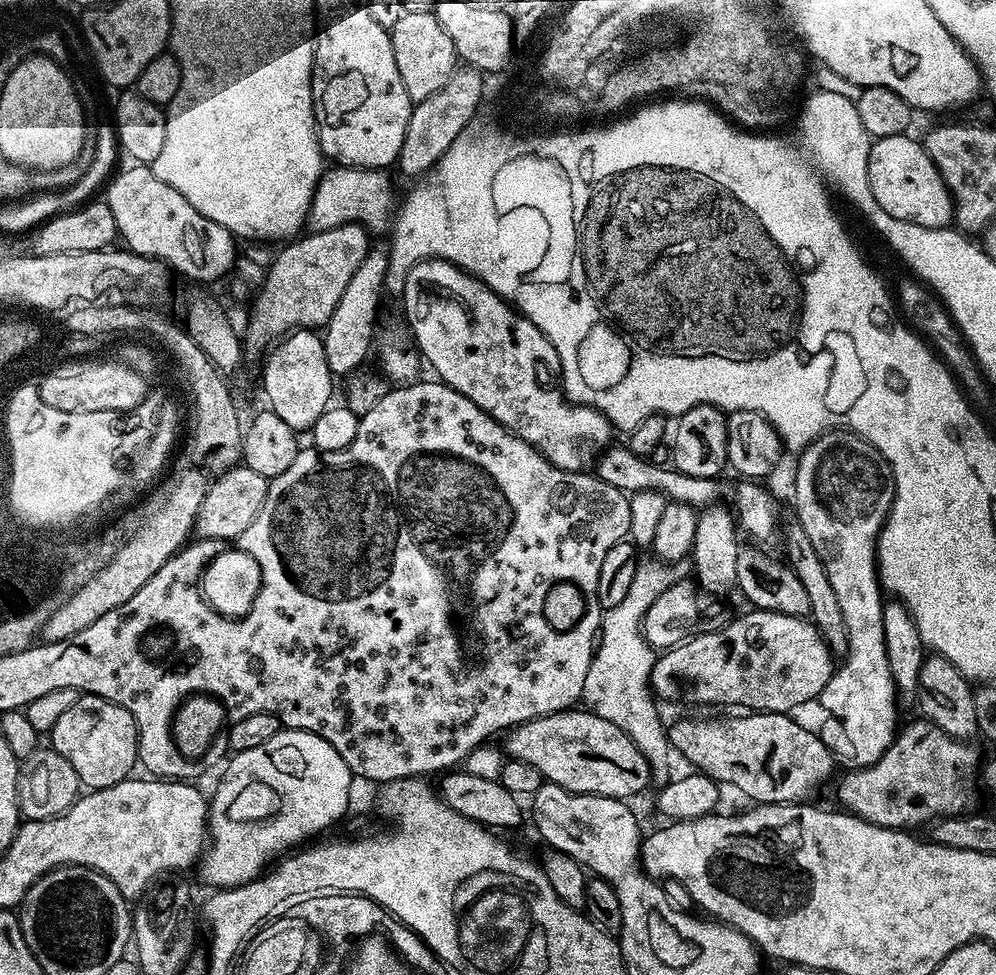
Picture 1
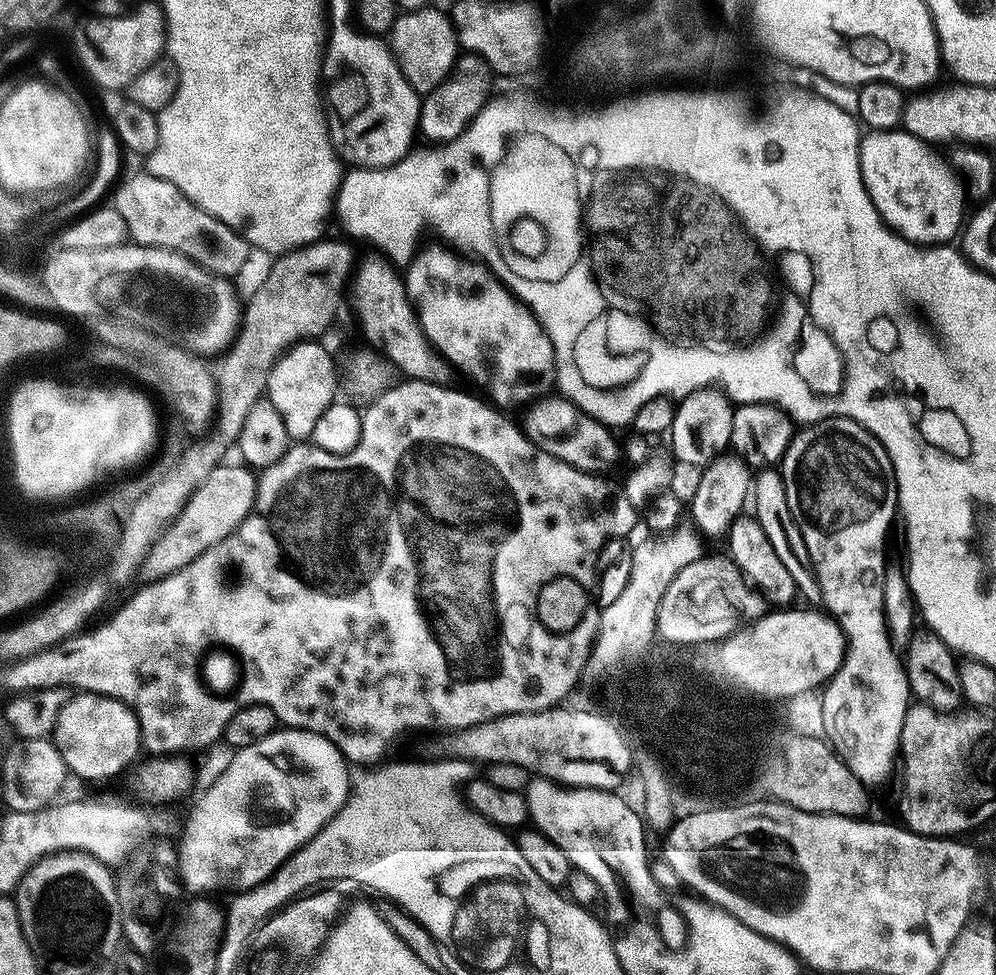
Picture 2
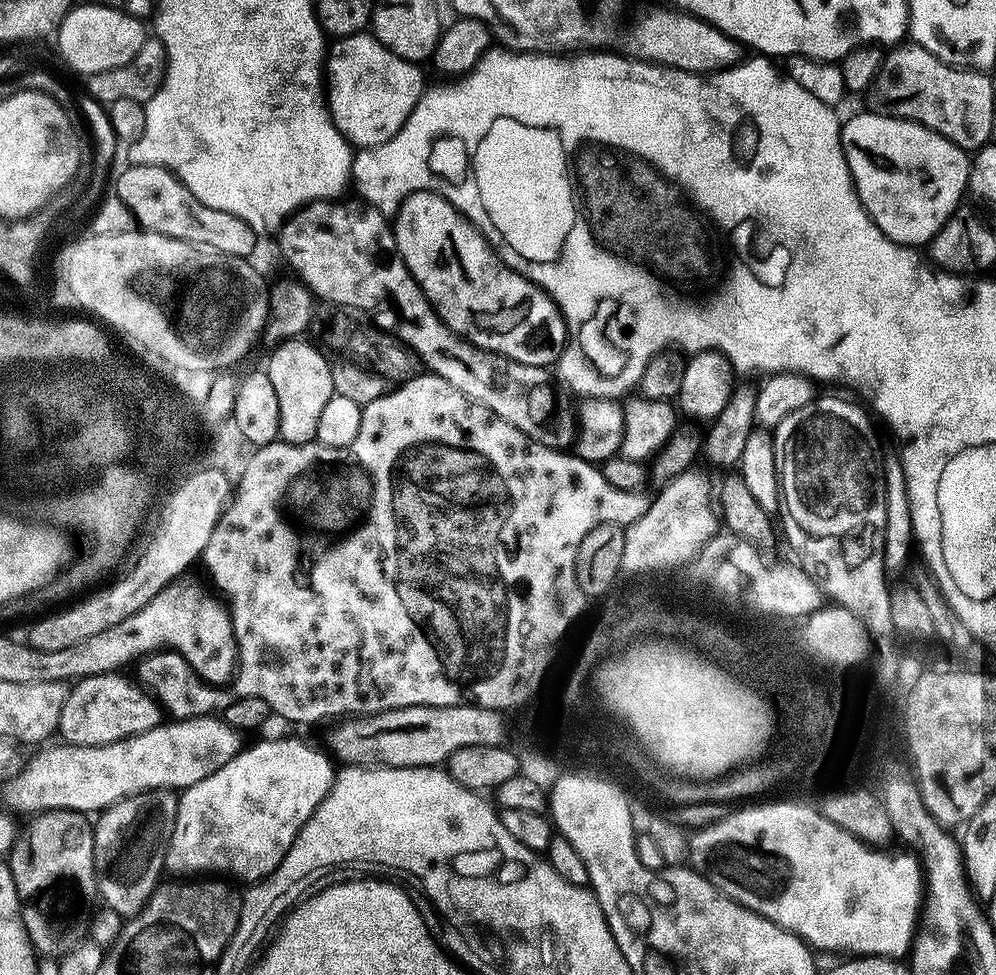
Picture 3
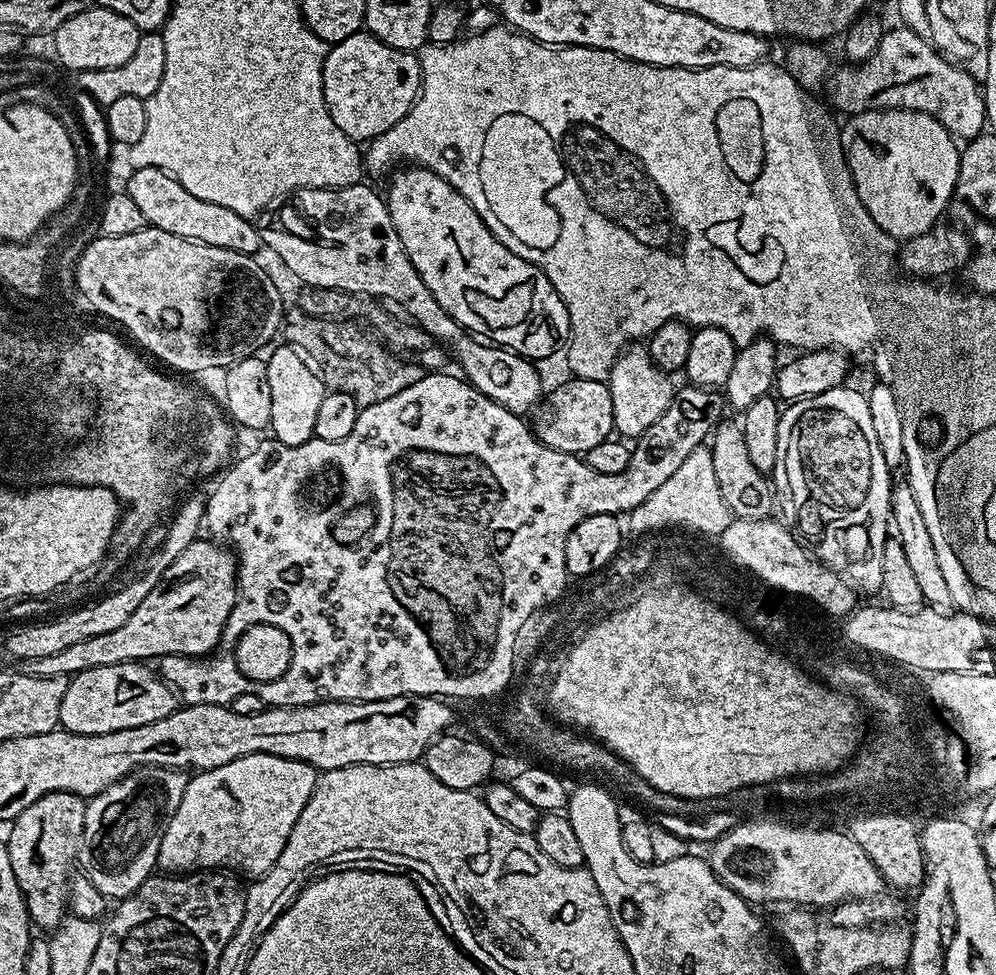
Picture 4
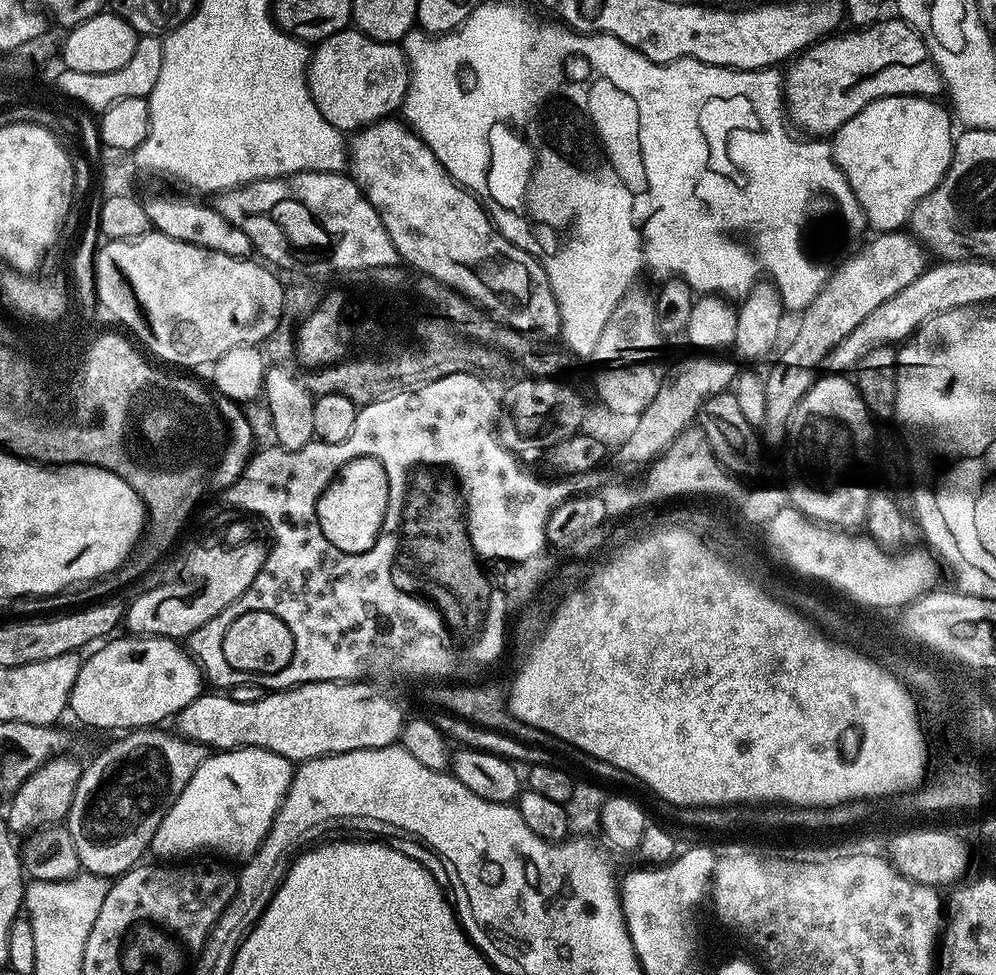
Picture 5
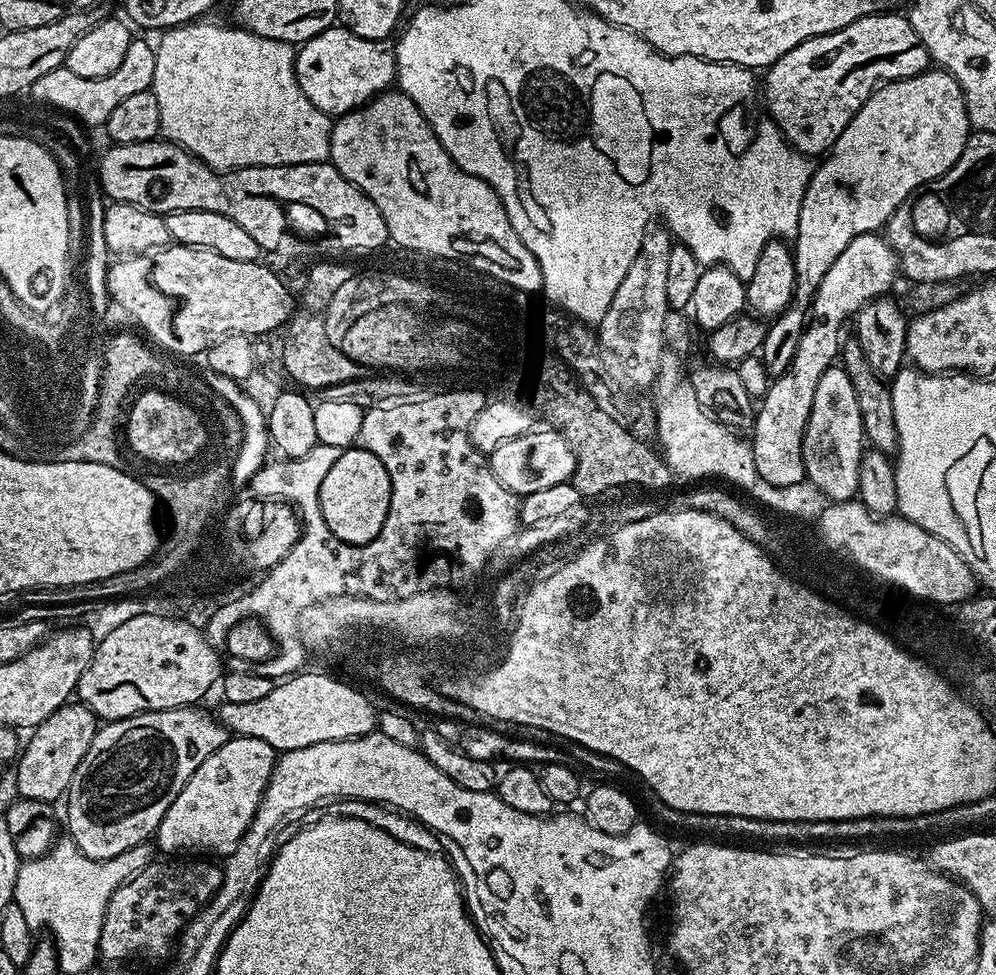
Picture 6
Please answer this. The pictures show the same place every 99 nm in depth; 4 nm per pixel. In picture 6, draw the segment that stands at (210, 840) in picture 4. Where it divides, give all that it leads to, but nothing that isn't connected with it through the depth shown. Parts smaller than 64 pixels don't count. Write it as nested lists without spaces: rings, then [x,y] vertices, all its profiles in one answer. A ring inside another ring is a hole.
[[[233,735],[228,741],[222,745],[221,748],[218,750],[214,750],[214,754],[210,754],[210,758],[206,758],[206,762],[202,762],[202,766],[198,766],[198,770],[194,770],[194,774],[190,778],[190,782],[186,782],[186,786],[182,786],[182,794],[178,794],[178,798],[174,798],[174,806],[170,806],[170,810],[166,810],[166,814],[162,818],[162,822],[159,826],[156,827],[156,835],[154,837],[155,843],[158,845],[160,843],[160,848],[162,851],[161,853],[164,854],[203,854],[205,857],[208,858],[225,858],[231,855],[233,851],[236,850],[236,848],[239,846],[241,840],[244,839],[245,836],[249,835],[251,826],[252,826],[252,819],[256,816],[256,811],[258,810],[258,806],[260,805],[260,799],[264,797],[264,791],[266,790],[266,786],[268,785],[268,780],[272,777],[272,771],[274,770],[274,766],[276,765],[278,759],[278,753],[275,748],[272,748],[269,744],[266,742],[262,742],[262,738],[250,738],[249,736],[238,736]]]

